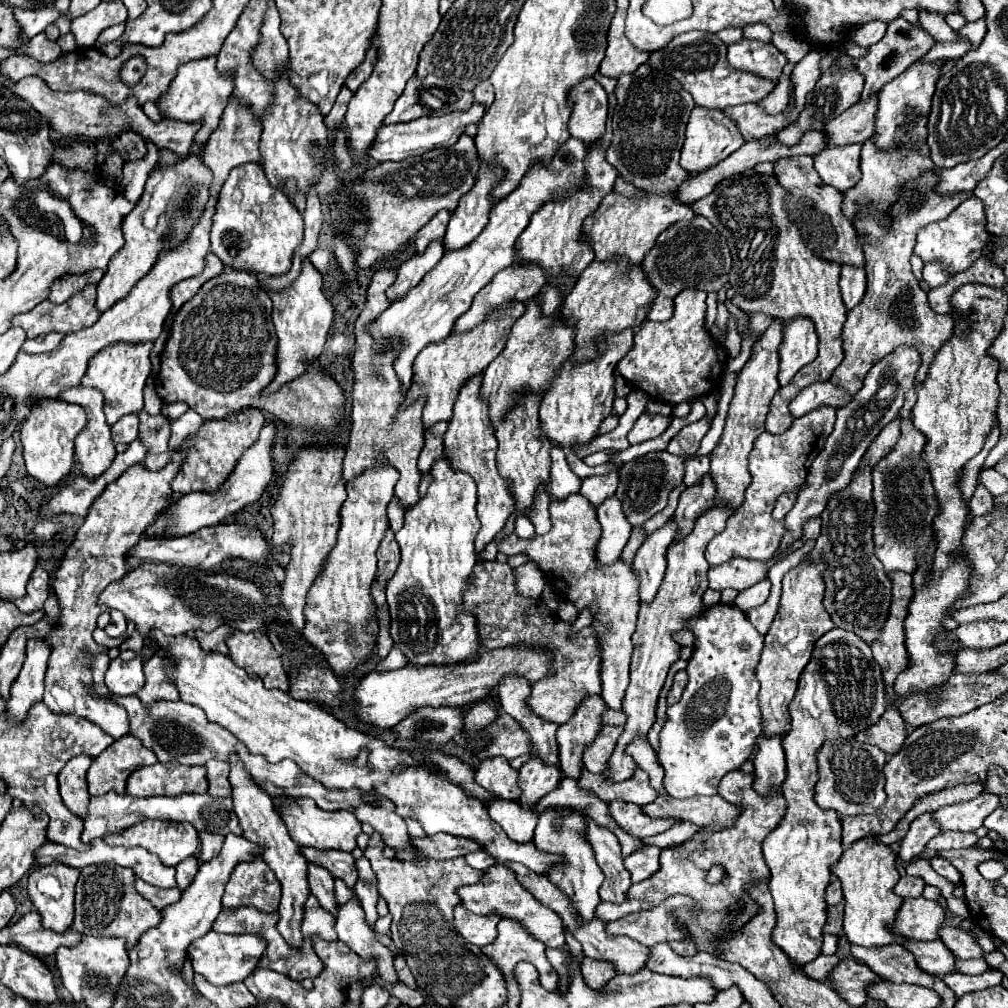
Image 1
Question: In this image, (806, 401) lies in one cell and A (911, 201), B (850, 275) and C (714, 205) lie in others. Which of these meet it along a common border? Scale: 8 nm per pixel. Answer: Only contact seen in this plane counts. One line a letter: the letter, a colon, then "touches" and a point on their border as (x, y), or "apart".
A: touches (839, 388)
B: apart
C: touches (799, 392)

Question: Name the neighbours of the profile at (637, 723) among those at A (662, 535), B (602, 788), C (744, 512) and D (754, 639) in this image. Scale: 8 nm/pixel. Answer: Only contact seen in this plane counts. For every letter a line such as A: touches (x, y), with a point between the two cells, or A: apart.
A: touches (663, 577)
B: touches (619, 781)
C: touches (715, 536)
D: touches (694, 618)

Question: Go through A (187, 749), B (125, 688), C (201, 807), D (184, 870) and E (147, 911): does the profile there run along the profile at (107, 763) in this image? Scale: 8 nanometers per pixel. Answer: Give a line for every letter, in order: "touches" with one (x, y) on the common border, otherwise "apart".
A: touches (145, 745)
B: apart
C: touches (108, 792)
D: apart
E: apart

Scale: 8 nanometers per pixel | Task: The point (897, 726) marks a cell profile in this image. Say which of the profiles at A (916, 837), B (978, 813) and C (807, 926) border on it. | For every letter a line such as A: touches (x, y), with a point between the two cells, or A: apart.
A: apart
B: apart
C: touches (874, 722)

